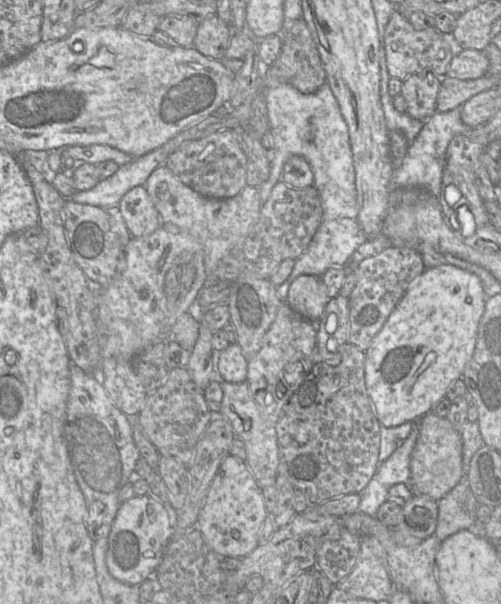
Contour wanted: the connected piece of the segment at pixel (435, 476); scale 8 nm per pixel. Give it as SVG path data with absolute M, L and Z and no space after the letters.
M434 410L419 420L420 432L411 454L410 486L414 494L423 494L438 502L458 484L462 477L462 434L452 427L446 417L439 417Z

